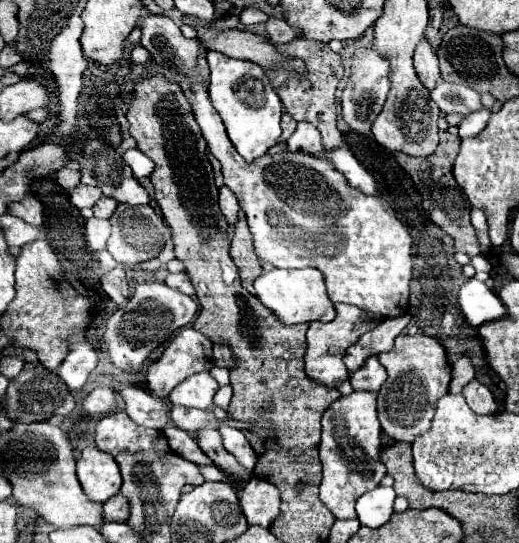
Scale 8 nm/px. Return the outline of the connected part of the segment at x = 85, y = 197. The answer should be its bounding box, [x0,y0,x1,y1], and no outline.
[69,185,101,209]

